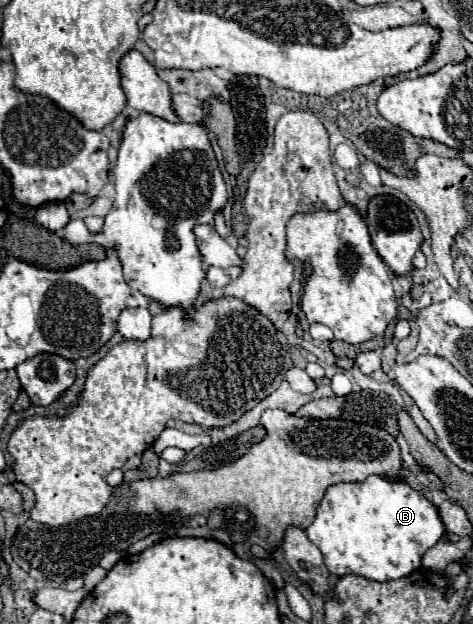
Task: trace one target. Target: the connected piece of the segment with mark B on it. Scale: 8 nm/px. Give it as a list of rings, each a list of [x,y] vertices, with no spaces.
[[[370,475],[362,483],[328,487],[306,535],[322,551],[332,575],[360,575],[384,583],[420,569],[422,555],[440,541],[444,531],[438,511],[420,491],[404,481]]]

